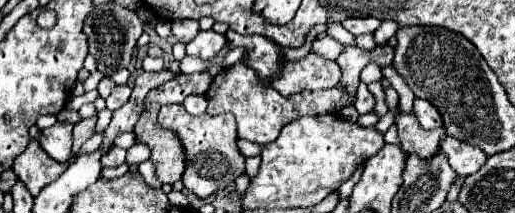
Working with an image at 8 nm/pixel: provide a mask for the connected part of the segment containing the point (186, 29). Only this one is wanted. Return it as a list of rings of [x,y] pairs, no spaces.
[[[179,19],[171,22],[171,32],[178,42],[187,43],[200,32],[199,22],[193,19]]]

